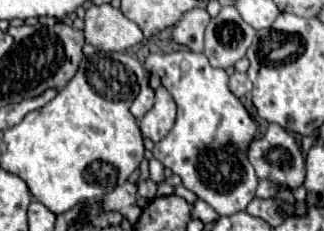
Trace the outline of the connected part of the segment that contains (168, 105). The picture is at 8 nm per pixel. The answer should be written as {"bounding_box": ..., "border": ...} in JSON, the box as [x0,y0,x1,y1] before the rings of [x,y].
{"bounding_box":[139,86,175,142],"border":[[[161,86],[155,90],[155,106],[141,118],[139,128],[143,138],[159,142],[169,134],[175,124],[175,102],[171,94]]]}

